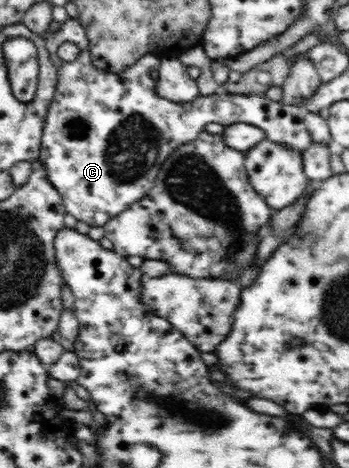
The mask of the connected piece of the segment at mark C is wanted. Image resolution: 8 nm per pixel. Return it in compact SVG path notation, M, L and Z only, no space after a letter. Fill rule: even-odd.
M67 18L56 32L46 35L45 41L51 61L57 68L57 89L47 109L38 161L46 171L48 182L61 195L66 213L90 227L104 227L119 213L147 197L148 191L155 185L162 163L177 147L197 139L207 123L224 126L253 124L265 132L267 140L299 152L305 151L313 142L304 122L308 111L283 101L272 101L267 96L229 93L199 95L191 103L175 103L165 99L157 94L155 79L151 77L151 71L159 67L160 58L157 56L144 55L135 65L119 72L99 70L93 65L86 31L77 18ZM65 41L79 47L79 55L73 62L65 62L57 56L57 48Z

